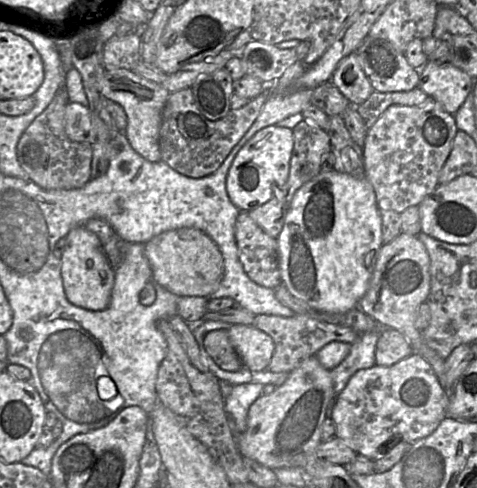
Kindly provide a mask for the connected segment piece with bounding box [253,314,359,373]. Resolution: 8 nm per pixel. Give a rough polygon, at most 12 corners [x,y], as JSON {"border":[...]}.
{"border":[[259,314],[253,326],[275,349],[266,370],[290,373],[349,327],[307,315]]}

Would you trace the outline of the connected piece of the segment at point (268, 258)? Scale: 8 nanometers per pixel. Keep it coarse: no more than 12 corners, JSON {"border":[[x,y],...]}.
{"border":[[248,211],[237,217],[235,239],[251,280],[282,284],[278,241]]}

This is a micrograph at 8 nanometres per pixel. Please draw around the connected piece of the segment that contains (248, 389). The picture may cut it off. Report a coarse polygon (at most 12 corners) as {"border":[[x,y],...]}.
{"border":[[263,384],[234,385],[225,411],[240,435]]}

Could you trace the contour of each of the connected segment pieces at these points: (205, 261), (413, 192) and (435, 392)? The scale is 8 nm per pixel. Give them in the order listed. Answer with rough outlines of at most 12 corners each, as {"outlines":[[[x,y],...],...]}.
{"outlines":[[[197,228],[144,244],[153,279],[177,296],[210,297],[224,260]],[[433,98],[389,106],[368,129],[379,209],[432,194],[457,132]],[[416,353],[352,375],[335,437],[372,460],[430,435],[449,393]]]}

